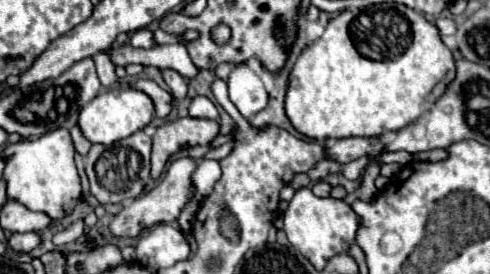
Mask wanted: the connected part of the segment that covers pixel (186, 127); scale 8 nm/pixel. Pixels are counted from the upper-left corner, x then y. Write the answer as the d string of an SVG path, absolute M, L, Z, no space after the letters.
M179 117L157 127L151 151L151 177L159 179L167 159L181 147L209 145L219 135L219 121Z

